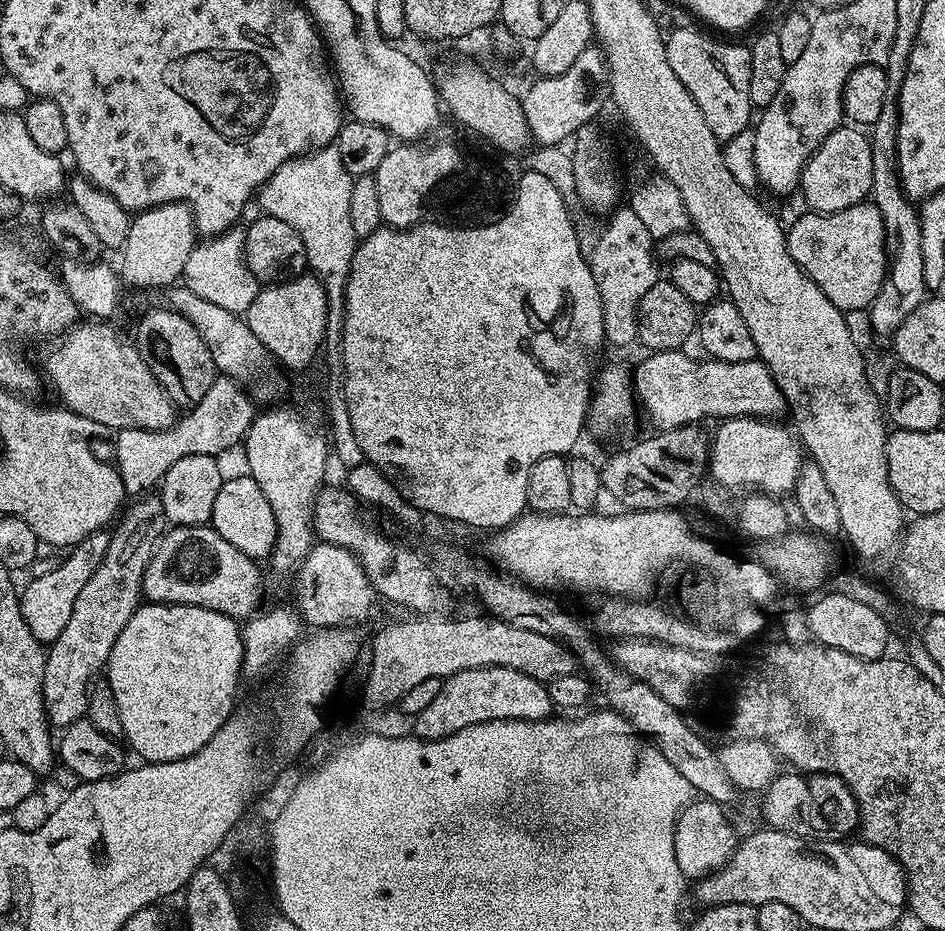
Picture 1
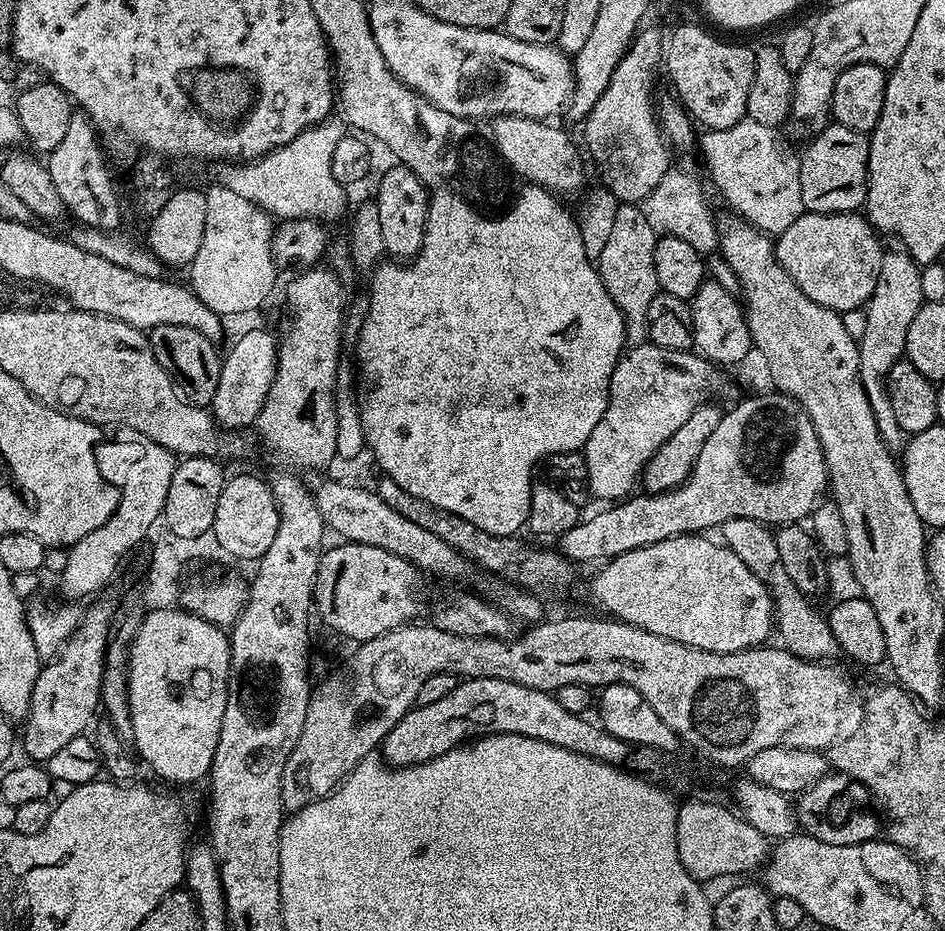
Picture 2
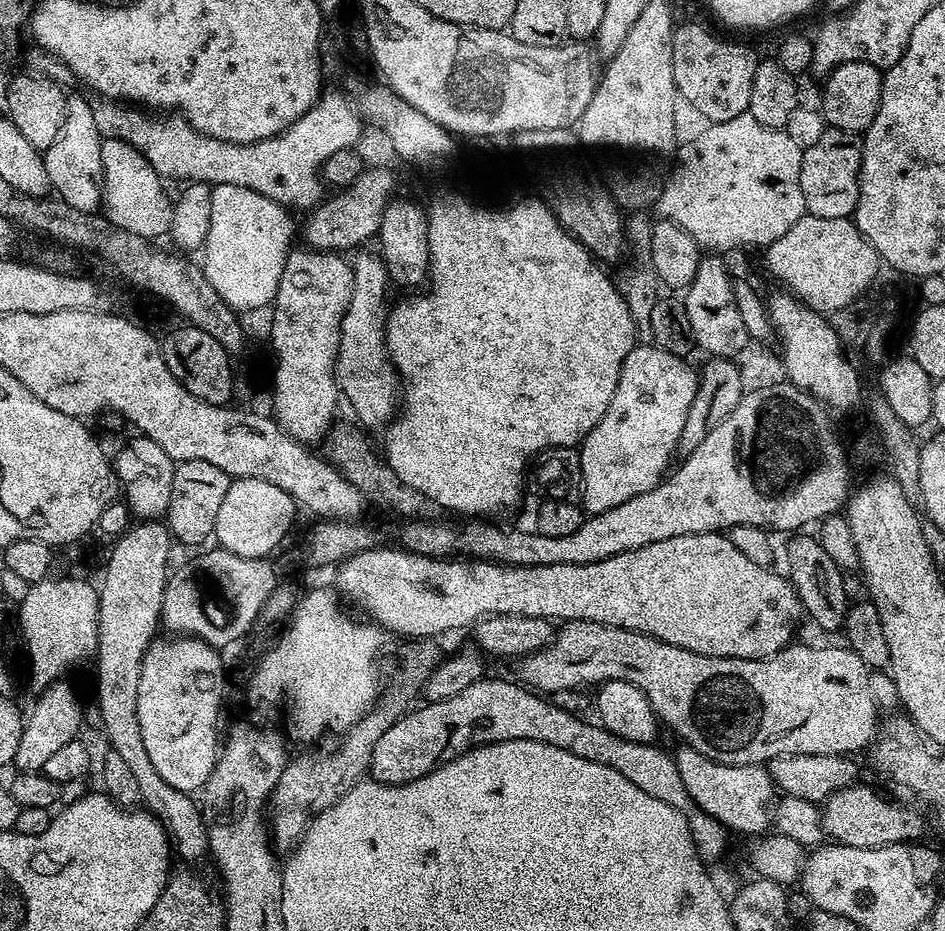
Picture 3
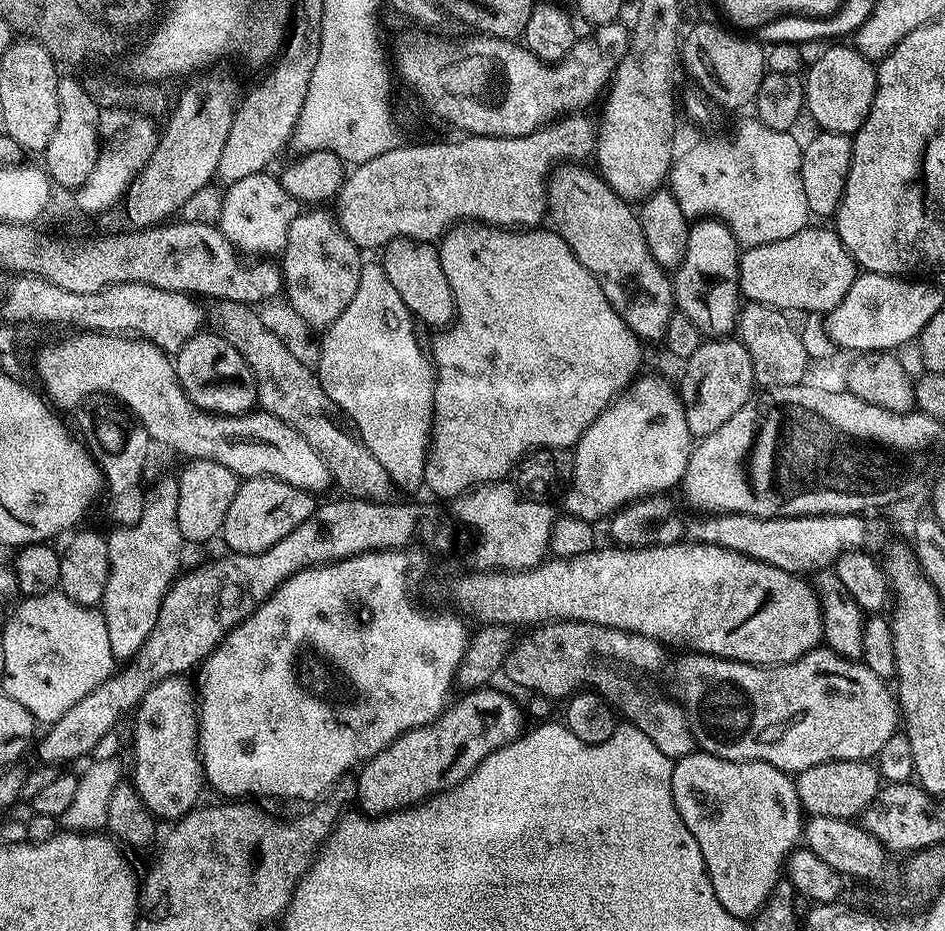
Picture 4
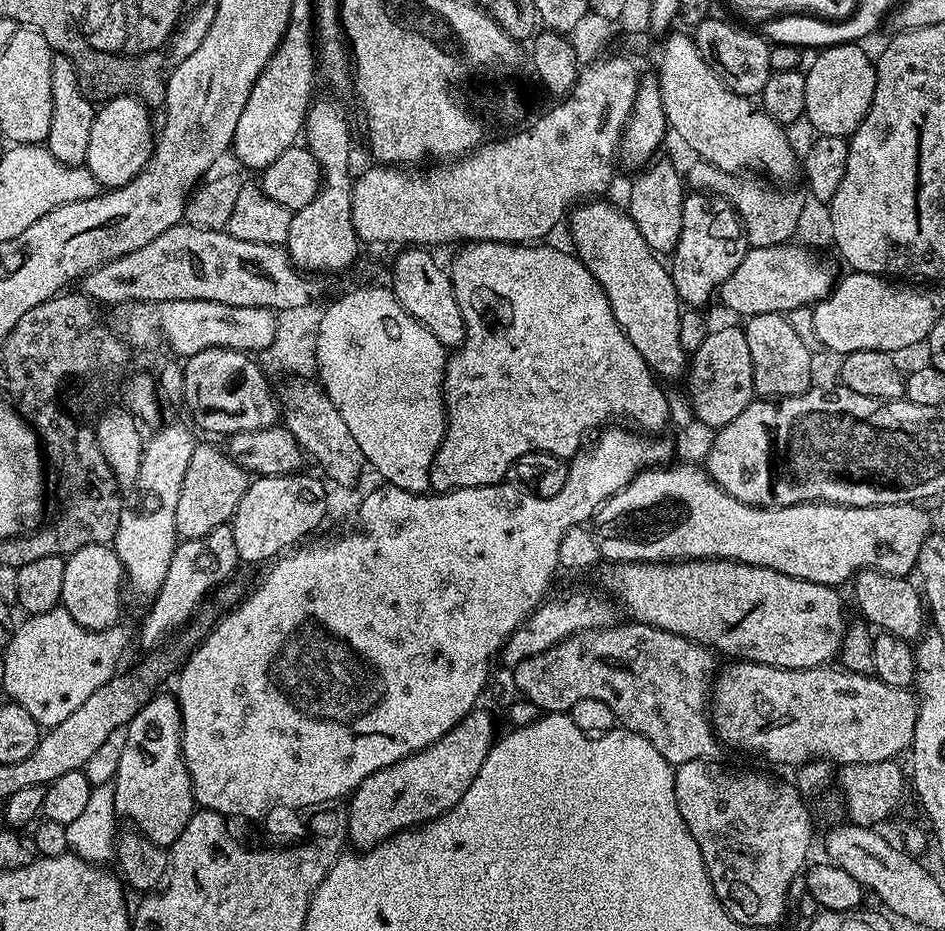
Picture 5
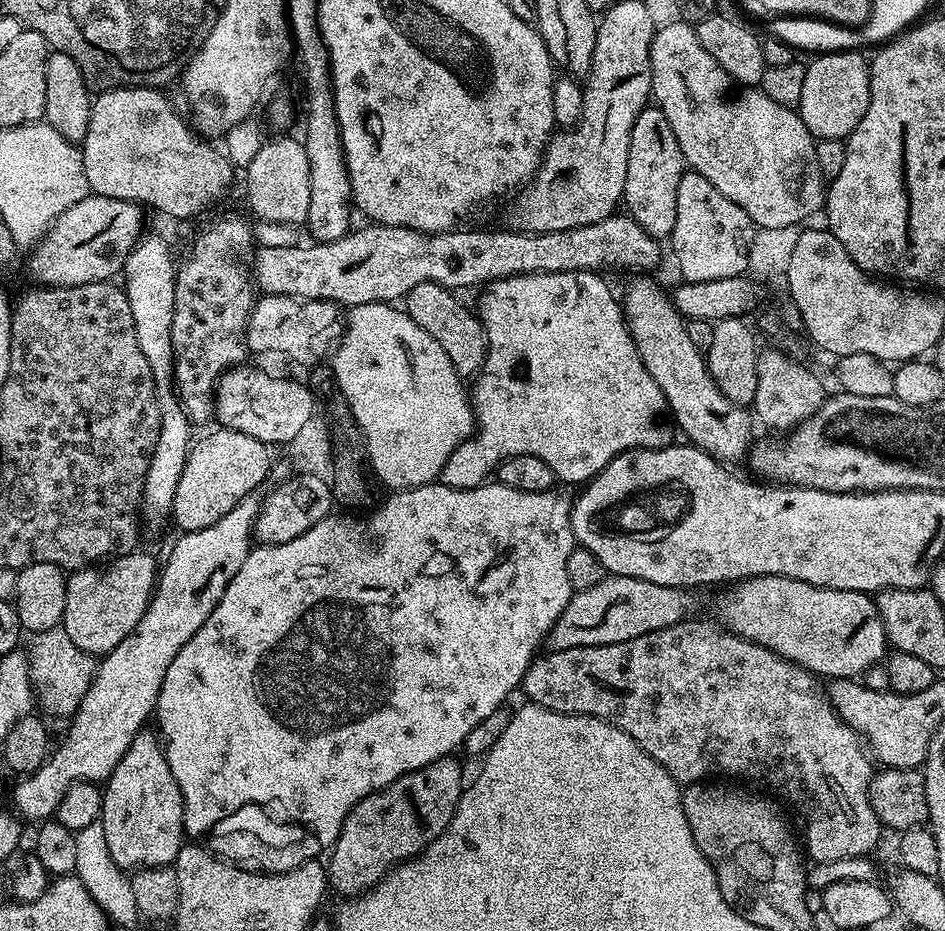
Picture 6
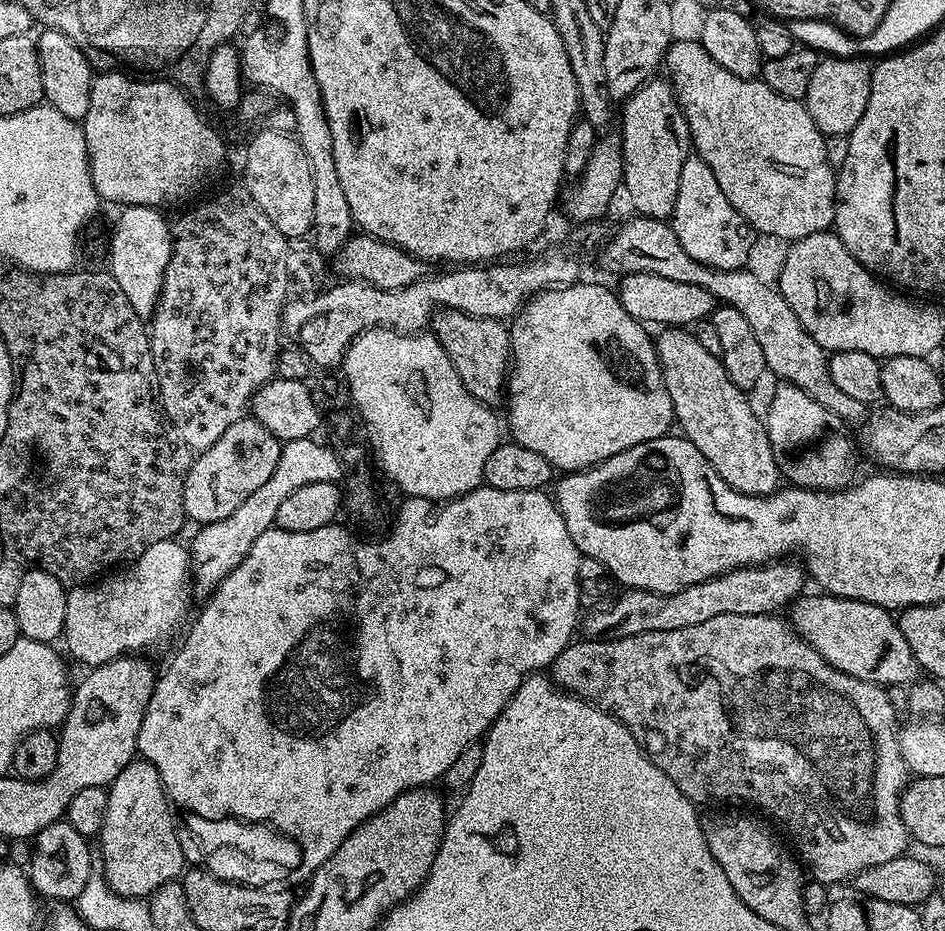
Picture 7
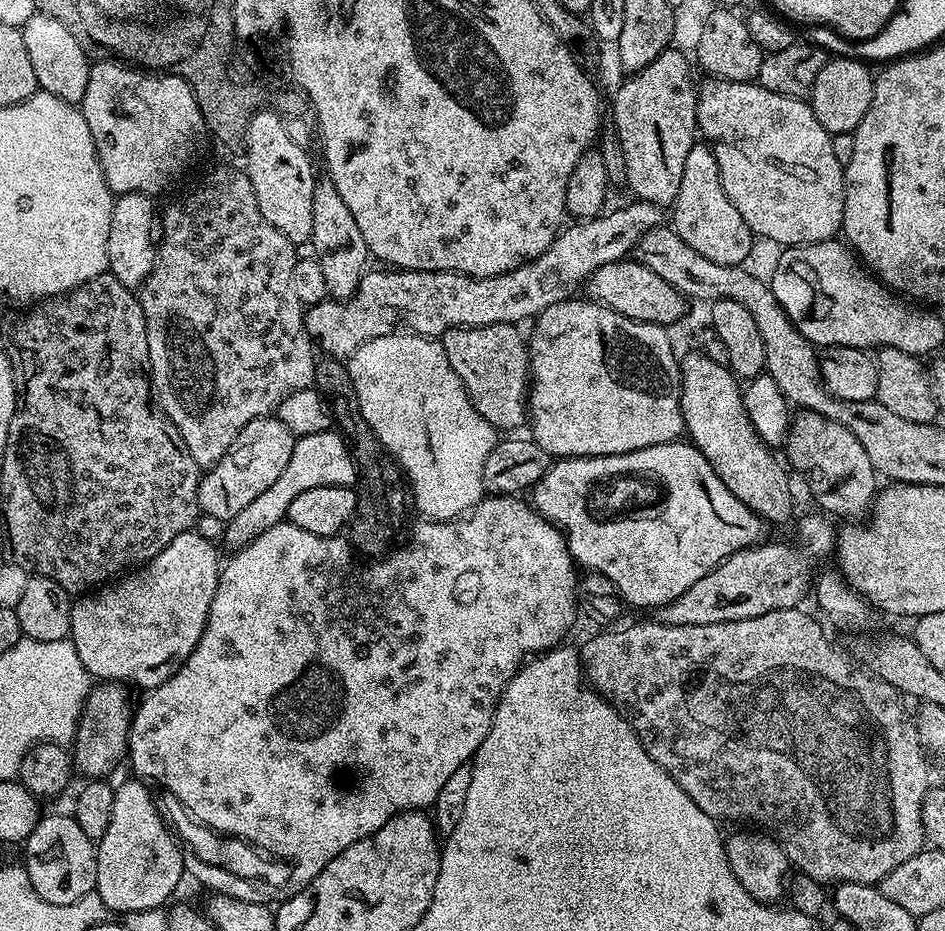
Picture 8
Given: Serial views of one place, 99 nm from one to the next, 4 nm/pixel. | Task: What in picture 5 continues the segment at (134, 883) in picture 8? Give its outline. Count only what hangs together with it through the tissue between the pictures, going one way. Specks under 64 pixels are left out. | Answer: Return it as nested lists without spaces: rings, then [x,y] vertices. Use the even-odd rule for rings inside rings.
[[[157,694],[129,722],[123,733],[124,745],[120,748],[120,761],[116,764],[114,777],[114,806],[117,817],[129,816],[141,836],[147,836],[151,844],[170,846],[186,830],[194,811],[192,779],[186,770],[186,762],[180,745],[180,706],[175,695]]]

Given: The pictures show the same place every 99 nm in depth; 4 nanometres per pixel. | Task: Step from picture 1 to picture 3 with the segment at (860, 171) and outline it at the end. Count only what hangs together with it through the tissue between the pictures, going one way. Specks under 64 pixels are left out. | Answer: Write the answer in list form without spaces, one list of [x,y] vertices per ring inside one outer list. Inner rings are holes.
[[[825,127],[818,142],[803,149],[801,186],[807,215],[818,218],[842,218],[851,217],[855,213],[860,193],[863,149],[861,137],[857,133],[829,127]]]

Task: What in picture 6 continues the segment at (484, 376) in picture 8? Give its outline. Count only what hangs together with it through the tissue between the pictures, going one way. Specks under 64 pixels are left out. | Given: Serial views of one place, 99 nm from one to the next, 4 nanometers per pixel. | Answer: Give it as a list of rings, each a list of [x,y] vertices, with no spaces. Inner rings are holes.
[[[422,282],[408,292],[406,311],[409,318],[418,322],[418,326],[422,326],[422,330],[426,330],[426,334],[430,334],[430,338],[434,338],[442,350],[446,350],[446,358],[450,358],[456,373],[461,378],[472,378],[483,369],[488,353],[488,339],[479,315],[473,309],[471,312],[466,305],[459,304],[456,296],[455,291],[434,282]]]

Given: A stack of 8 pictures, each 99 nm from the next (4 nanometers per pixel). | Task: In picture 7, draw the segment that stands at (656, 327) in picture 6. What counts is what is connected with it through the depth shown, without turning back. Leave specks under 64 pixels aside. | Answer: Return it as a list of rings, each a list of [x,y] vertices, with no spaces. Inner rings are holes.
[[[664,330],[661,336],[655,337],[656,353],[660,359],[660,369],[666,382],[666,390],[670,394],[672,414],[675,423],[680,424],[679,431],[684,439],[694,442],[698,450],[718,470],[722,482],[726,482],[734,490],[751,496],[771,496],[777,491],[782,477],[774,462],[772,443],[764,428],[763,419],[752,409],[747,400],[745,389],[734,386],[730,382],[730,374],[726,374],[724,362],[720,356],[710,354],[698,342],[698,338],[688,330]]]

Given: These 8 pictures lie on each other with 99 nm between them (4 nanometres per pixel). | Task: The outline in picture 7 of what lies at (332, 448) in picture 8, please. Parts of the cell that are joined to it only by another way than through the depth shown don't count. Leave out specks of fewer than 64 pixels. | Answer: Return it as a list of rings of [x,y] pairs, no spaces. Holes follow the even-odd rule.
[[[316,438],[307,440],[283,441],[278,466],[274,466],[274,474],[270,479],[250,494],[230,518],[222,518],[213,524],[205,524],[190,543],[190,578],[193,582],[193,591],[200,598],[207,597],[215,588],[250,554],[250,546],[258,542],[261,534],[266,534],[268,528],[273,527],[278,514],[278,506],[298,486],[310,486],[310,482],[336,482],[341,479],[340,463],[336,453],[327,443],[319,444]]]

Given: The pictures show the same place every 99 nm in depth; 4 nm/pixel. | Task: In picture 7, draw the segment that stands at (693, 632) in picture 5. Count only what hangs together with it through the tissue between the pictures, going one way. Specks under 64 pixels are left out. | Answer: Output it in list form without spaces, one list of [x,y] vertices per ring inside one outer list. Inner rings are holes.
[[[801,595],[791,605],[790,623],[809,646],[830,662],[830,666],[842,670],[842,674],[881,686],[907,686],[917,679],[918,665],[914,654],[906,643],[897,617],[889,609],[861,600],[819,595]]]

